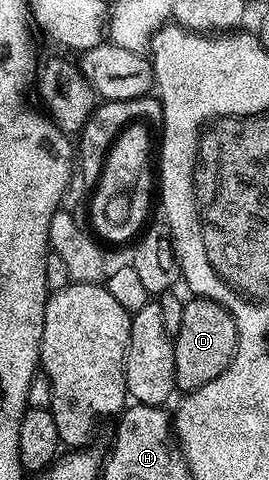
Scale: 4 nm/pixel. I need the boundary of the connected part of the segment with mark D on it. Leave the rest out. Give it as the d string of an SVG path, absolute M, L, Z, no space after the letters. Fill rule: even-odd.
M193 297L190 300L183 309L183 326L173 339L176 390L181 393L198 391L207 381L215 381L215 377L229 368L237 351L237 326L232 313L214 299Z

